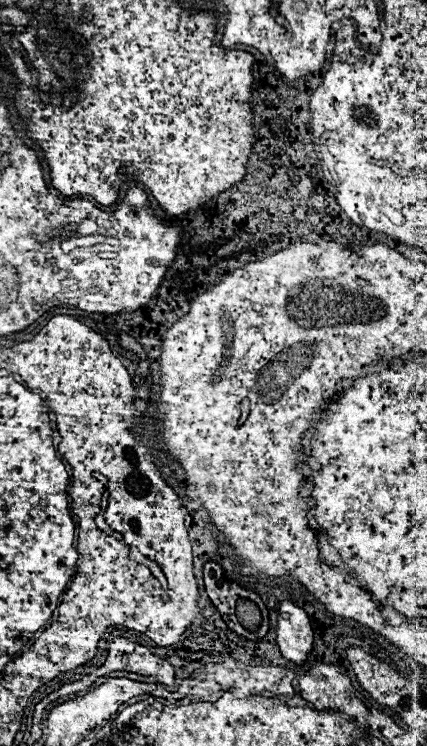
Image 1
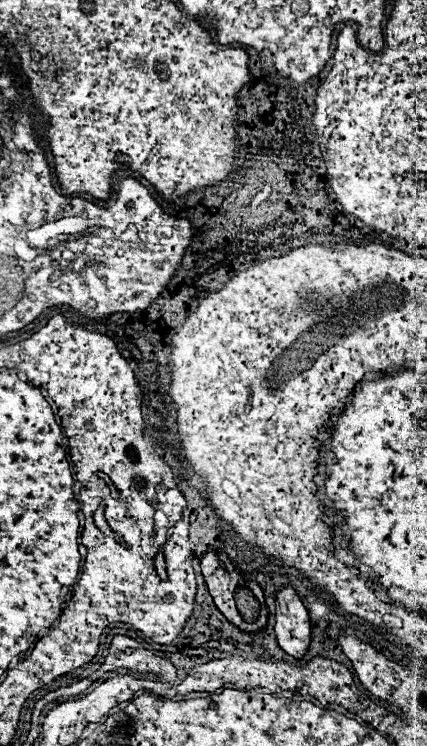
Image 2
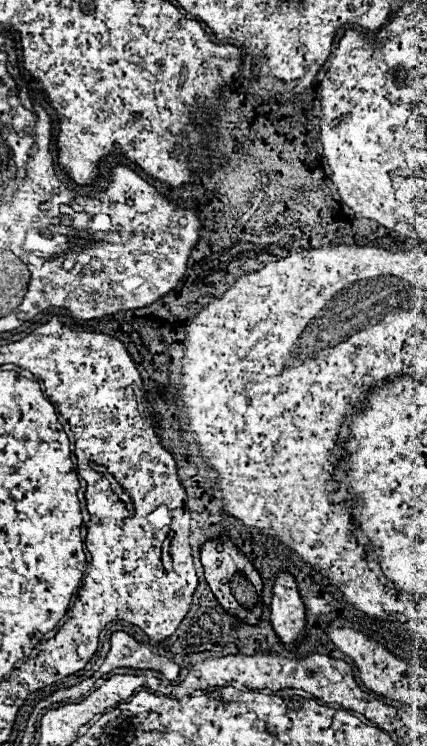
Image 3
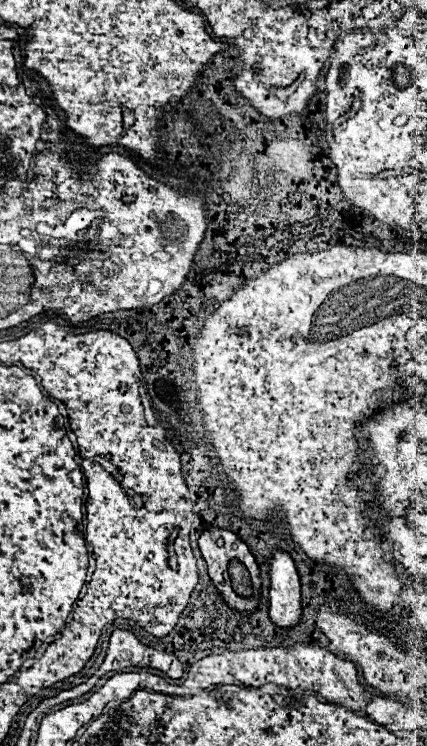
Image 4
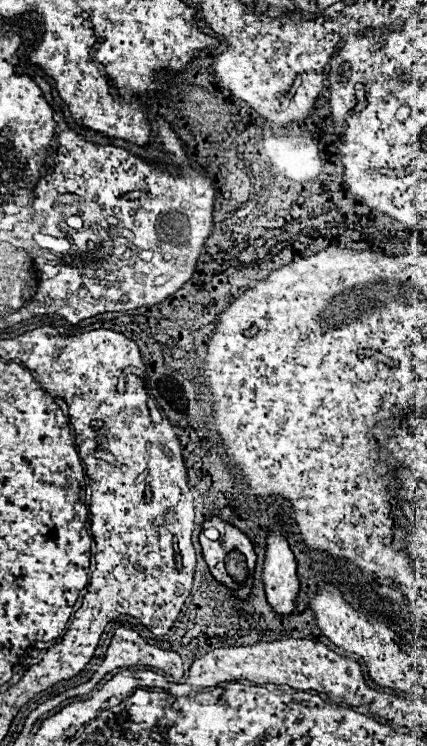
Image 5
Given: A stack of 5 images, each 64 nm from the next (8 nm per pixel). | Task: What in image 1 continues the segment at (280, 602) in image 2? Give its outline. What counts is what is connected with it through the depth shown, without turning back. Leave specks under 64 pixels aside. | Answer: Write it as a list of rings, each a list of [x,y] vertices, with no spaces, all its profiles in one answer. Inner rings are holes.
[[[294,598],[280,602],[278,610],[278,646],[280,652],[294,664],[302,664],[312,650],[312,626],[308,614],[296,604]]]

